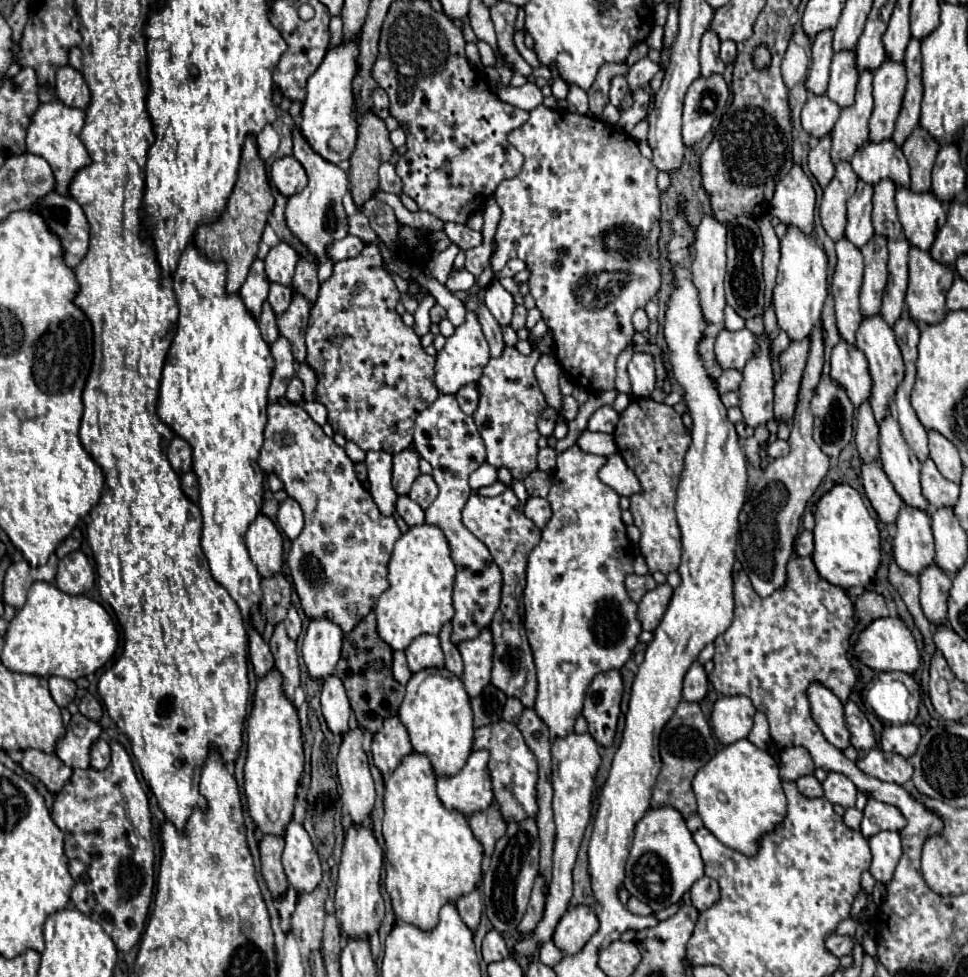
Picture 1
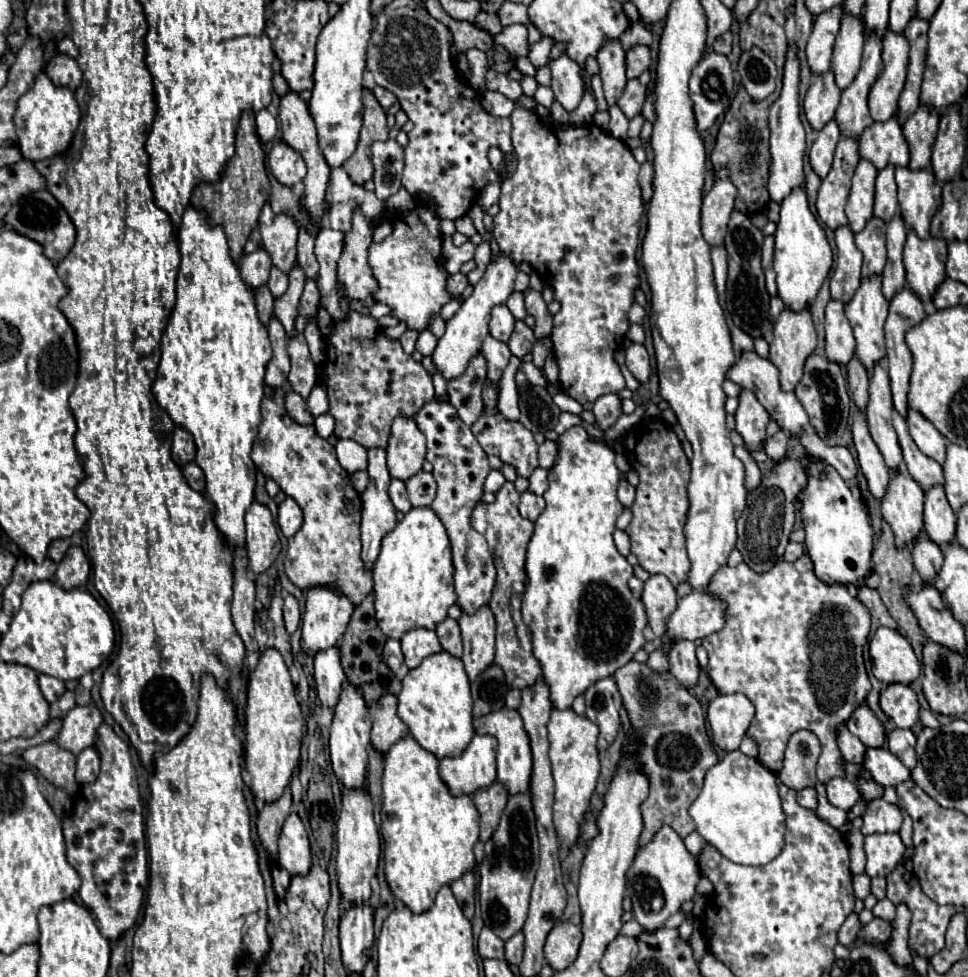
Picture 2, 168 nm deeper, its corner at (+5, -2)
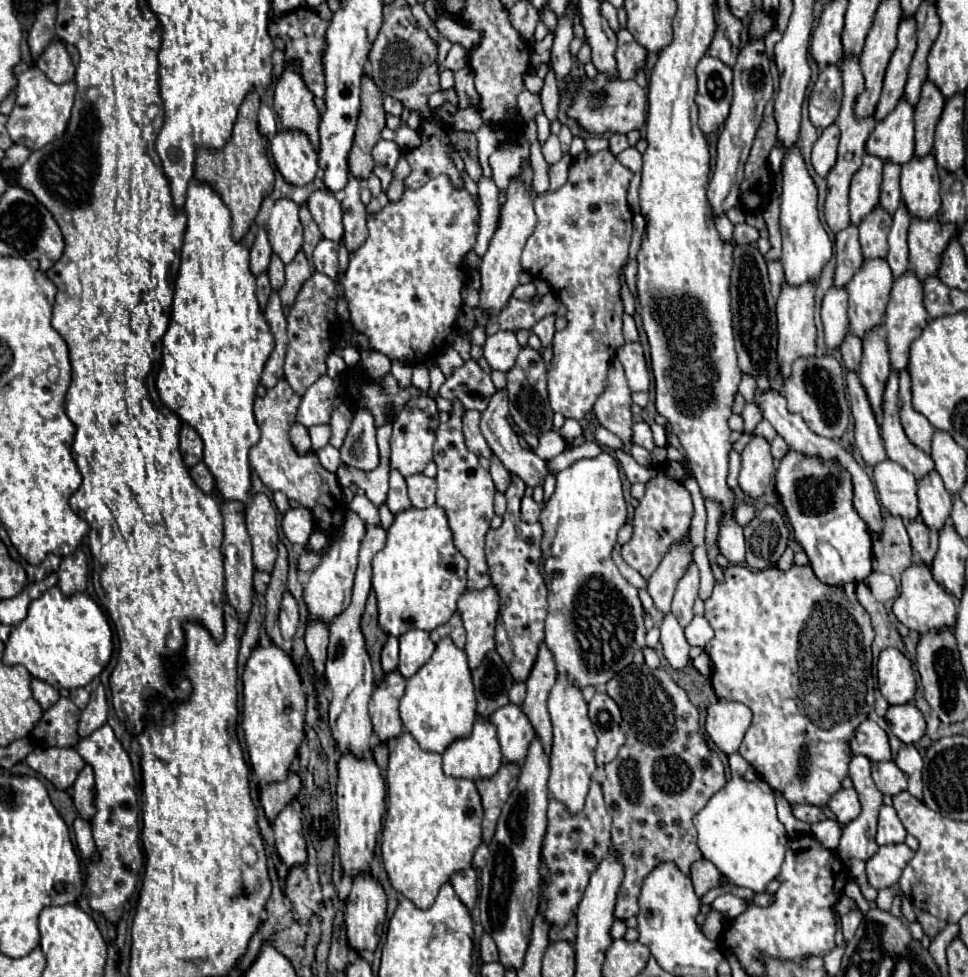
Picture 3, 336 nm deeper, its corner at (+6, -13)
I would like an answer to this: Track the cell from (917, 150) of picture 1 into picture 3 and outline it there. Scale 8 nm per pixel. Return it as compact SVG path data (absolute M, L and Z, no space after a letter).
M925 82L921 100L915 106L915 158L923 158L933 150L933 134L943 106L945 98L941 92L931 82Z

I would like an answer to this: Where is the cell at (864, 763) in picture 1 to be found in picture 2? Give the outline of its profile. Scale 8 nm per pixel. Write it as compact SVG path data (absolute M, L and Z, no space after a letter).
M884 747L868 749L866 759L864 759L864 767L872 773L874 781L884 787L896 787L898 783L910 779L908 767L904 767L902 761Z

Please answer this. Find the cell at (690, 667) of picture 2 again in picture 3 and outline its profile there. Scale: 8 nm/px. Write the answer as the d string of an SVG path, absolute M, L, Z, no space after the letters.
M673 614L665 616L663 624L661 624L661 644L663 644L663 654L667 658L667 662L671 664L673 670L685 670L685 666L691 662L689 658L689 650L691 646L685 640L683 628L679 626L677 618Z

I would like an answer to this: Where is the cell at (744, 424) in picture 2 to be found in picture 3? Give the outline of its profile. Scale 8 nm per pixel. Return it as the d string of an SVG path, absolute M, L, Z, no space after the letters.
M751 434L749 444L741 452L739 486L749 498L759 498L769 486L773 474L775 474L775 468L769 452L769 442L761 436Z

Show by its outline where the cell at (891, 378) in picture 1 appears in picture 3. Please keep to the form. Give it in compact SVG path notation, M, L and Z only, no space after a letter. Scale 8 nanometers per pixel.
M881 258L865 260L861 270L847 284L847 294L849 294L849 324L851 324L849 328L853 330L853 334L857 334L857 338L865 340L869 330L881 326L881 320L885 316L885 308L887 308L887 302L889 302L891 286L893 286L891 268Z

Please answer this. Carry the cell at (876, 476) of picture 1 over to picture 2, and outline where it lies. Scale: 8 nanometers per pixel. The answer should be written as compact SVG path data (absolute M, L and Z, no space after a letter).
M860 409L854 411L852 435L854 435L856 451L858 451L858 463L860 463L860 469L862 469L864 477L868 479L870 493L878 501L882 501L882 495L886 493L886 479L890 479L890 469L886 467L884 457L882 457L880 449L876 447L872 435L868 431L866 415Z

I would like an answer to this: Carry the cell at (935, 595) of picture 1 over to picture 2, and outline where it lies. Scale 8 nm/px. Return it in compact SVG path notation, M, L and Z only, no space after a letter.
M926 533L916 537L912 541L912 557L914 565L922 579L934 581L934 575L938 573L938 567L942 567L942 549L938 543L934 543Z

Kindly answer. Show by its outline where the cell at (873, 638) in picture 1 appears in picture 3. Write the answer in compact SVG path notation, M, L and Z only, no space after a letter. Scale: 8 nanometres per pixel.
M885 648L877 662L877 680L883 698L889 704L905 704L915 696L915 674L909 658L897 648Z

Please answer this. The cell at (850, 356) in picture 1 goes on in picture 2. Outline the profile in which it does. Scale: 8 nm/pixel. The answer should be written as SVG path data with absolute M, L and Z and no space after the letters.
M830 299L826 305L826 357L846 365L846 359L856 351L852 327L844 315L844 303Z

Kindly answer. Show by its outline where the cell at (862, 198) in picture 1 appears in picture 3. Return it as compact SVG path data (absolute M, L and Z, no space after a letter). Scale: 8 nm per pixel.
M865 154L863 166L855 172L851 180L851 194L849 194L851 224L859 226L861 218L865 218L865 214L871 214L879 204L881 170L883 170L883 162L875 156Z

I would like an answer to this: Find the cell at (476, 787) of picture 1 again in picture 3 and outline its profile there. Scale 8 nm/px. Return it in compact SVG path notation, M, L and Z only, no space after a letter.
M477 716L473 732L443 752L443 770L453 778L493 778L501 768L501 750L493 724Z

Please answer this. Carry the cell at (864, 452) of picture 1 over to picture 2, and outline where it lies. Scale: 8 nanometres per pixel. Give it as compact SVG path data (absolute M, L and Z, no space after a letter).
M854 355L850 359L850 363L846 365L848 371L848 385L850 385L850 395L856 403L856 407L866 407L866 399L868 399L868 373L866 367L860 363L860 359Z

